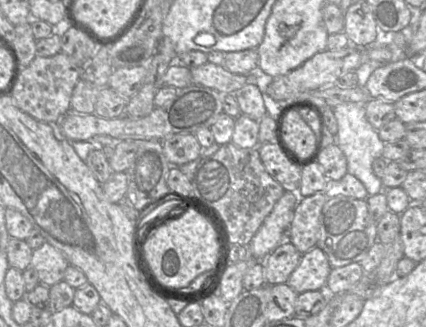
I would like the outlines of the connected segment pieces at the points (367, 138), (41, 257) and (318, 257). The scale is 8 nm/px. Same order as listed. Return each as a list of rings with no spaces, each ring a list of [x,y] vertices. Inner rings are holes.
[[[345,102],[333,107],[333,113],[338,126],[336,144],[347,159],[347,172],[363,183],[369,196],[384,191],[381,179],[372,170],[372,163],[375,159],[382,157],[385,143],[367,120],[365,105]]]
[[[48,242],[33,250],[29,267],[34,269],[39,284],[52,286],[63,280],[69,263],[63,253]]]
[[[315,246],[302,255],[286,284],[298,294],[321,290],[325,288],[331,270],[326,254]]]

